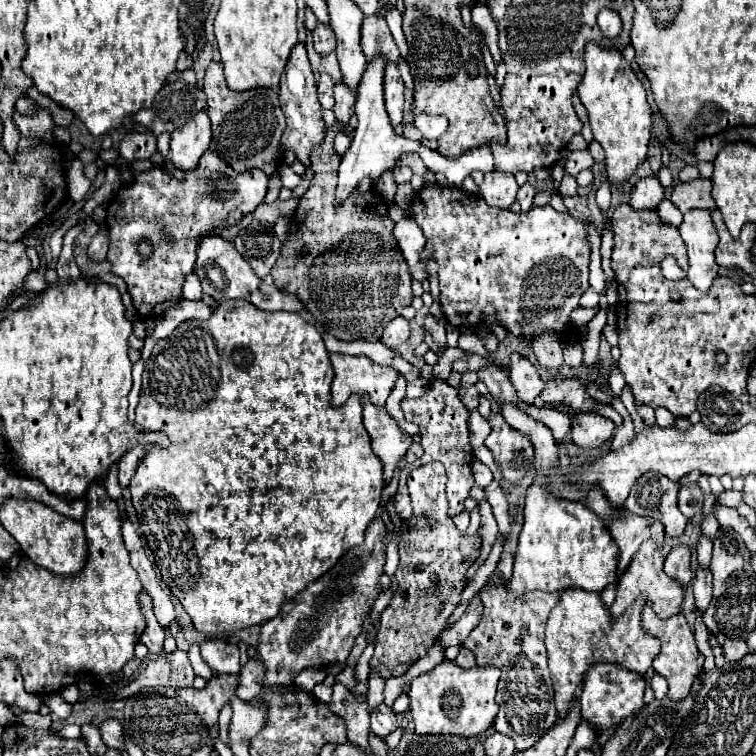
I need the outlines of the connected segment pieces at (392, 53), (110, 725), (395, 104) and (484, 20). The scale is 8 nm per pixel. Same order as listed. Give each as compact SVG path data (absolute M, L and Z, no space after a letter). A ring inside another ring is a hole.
M377 13L367 15L363 19L361 47L367 57L367 63L371 63L375 57L383 57L383 59L391 59L391 61L399 59L399 49L387 27L387 21L383 17L379 17Z
M109 717L107 721L103 721L99 725L101 737L107 743L107 747L115 747L119 751L123 751L123 727L115 717Z
M387 61L385 63L385 107L387 107L387 115L391 119L391 125L399 125L401 123L401 115L403 115L403 79L399 75L399 69L395 63Z
M477 1L475 7L473 7L473 25L479 27L479 31L483 33L485 37L485 43L495 59L495 63L501 61L501 51L499 51L499 43L497 43L497 35L499 35L499 29L497 29L497 23L491 15L491 11L487 11L487 3L485 1Z

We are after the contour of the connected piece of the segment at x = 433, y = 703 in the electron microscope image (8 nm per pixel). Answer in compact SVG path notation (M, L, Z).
M445 659L429 673L423 673L411 681L411 717L415 733L445 733L475 737L487 731L497 715L497 681L501 671L495 667L471 667L463 669L455 661Z

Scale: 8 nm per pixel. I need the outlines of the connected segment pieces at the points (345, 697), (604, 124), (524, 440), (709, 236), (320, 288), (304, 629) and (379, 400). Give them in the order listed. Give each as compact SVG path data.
M333 685L333 697L329 703L331 711L341 715L347 721L347 739L359 749L367 749L369 745L369 707L367 695L353 695L343 685Z
M595 43L585 47L585 77L579 83L579 99L589 113L593 137L605 151L607 177L613 185L629 181L635 169L645 161L651 139L651 109L645 99L645 89L631 65L617 49L605 49Z
M491 413L489 423L491 433L485 439L485 445L491 449L503 479L509 483L519 483L533 465L535 449L531 439L525 433L513 429L501 413Z
M689 209L683 215L683 223L679 231L687 245L687 255L689 255L687 279L699 291L707 293L707 289L711 287L711 281L719 271L719 265L713 255L719 243L719 237L711 221L711 215L707 213L707 209Z
M335 121L331 127L327 127L323 143L319 143L311 151L311 169L315 171L315 177L311 179L309 189L301 197L299 207L291 217L289 239L281 247L281 255L273 265L271 275L275 279L275 287L297 293L297 297L311 311L313 321L333 333L337 339L377 341L381 339L385 325L395 319L405 305L411 305L411 275L407 261L403 261L403 253L399 253L399 245L395 245L395 223L389 217L389 205L375 189L369 189L365 193L355 189L355 193L351 193L351 197L347 197L347 201L343 201L341 205L333 203L337 185L335 177L341 161L341 157L333 149L333 139L341 131L343 127L339 125L339 121Z
M375 517L371 521L371 525L365 529L365 541L361 545L351 547L337 561L335 567L331 567L317 581L309 583L307 589L301 591L301 593L297 593L291 601L283 603L279 615L261 625L257 655L267 665L265 687L271 687L271 689L279 691L281 685L291 685L293 683L293 675L299 673L299 671L303 671L303 669L307 669L307 667L331 667L333 663L347 661L349 651L353 647L353 641L361 633L361 623L363 623L369 607L375 603L375 599L379 595L377 579L383 573L383 565L385 565L383 537L385 537L385 525L383 525L381 517Z
M329 353L329 359L335 371L331 385L333 405L343 405L351 393L367 393L375 405L385 405L385 399L389 397L399 375L393 367L383 367L365 355Z

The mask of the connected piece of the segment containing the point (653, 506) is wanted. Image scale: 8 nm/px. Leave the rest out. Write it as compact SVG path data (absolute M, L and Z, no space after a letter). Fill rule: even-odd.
M643 475L635 481L625 507L641 517L657 519L671 537L679 537L687 525L687 517L675 505L679 485L663 475Z

